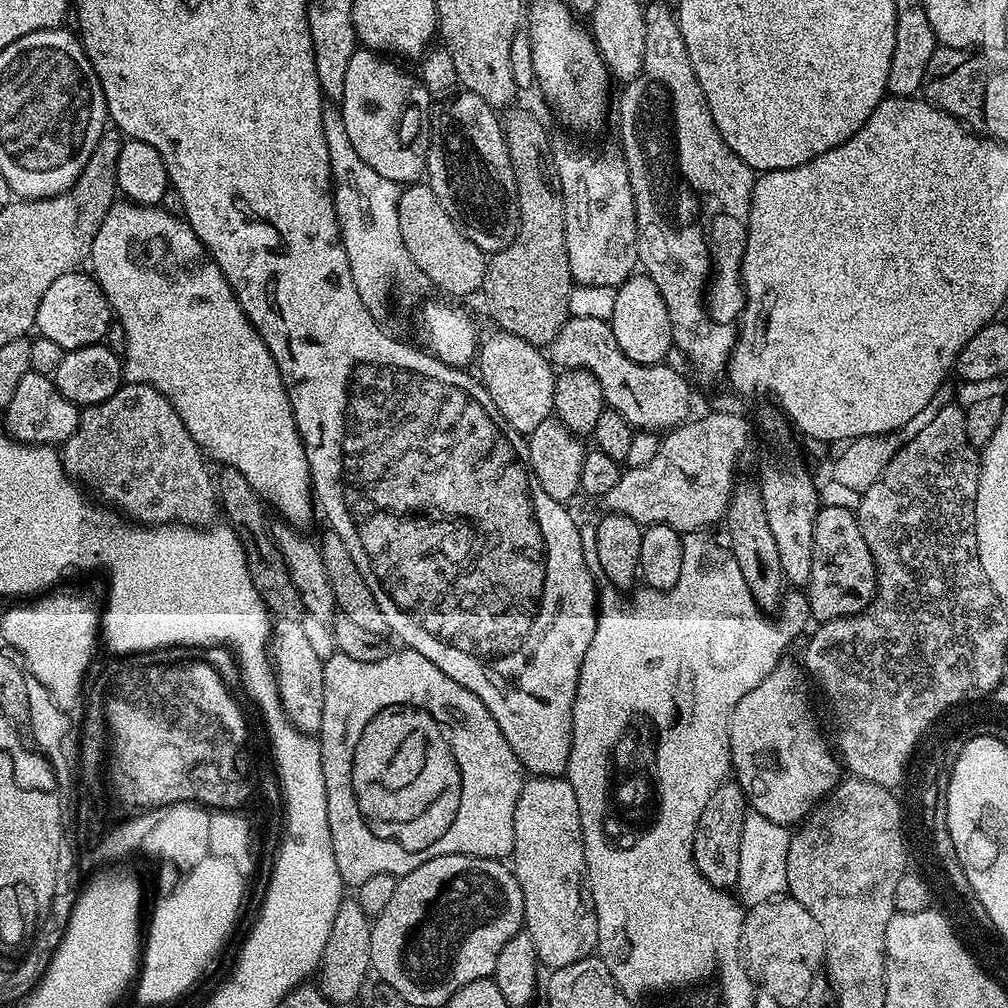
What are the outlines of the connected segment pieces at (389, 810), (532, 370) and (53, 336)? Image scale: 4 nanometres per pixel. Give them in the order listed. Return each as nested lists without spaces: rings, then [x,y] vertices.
[[[405,647],[404,652],[389,651],[386,658],[378,662],[358,662],[346,654],[335,651],[324,660],[322,670],[322,726],[318,733],[320,757],[322,758],[322,778],[326,782],[326,810],[334,862],[345,885],[359,886],[374,874],[390,874],[397,878],[412,872],[418,866],[439,856],[481,856],[487,860],[503,861],[511,857],[514,838],[514,812],[518,806],[518,794],[524,789],[526,770],[520,759],[510,750],[510,742],[502,734],[498,722],[486,710],[484,703],[466,686],[458,686],[454,678],[442,674],[430,658],[422,658],[413,648]]]
[[[497,331],[495,335],[490,337],[485,344],[483,341],[479,345],[480,372],[478,371],[478,379],[490,394],[490,398],[494,398],[494,406],[498,406],[498,410],[502,410],[502,418],[506,418],[506,422],[510,426],[514,426],[514,430],[518,430],[521,434],[530,433],[538,426],[542,426],[542,422],[553,415],[552,403],[554,402],[557,373],[547,355],[537,345],[526,342],[509,332]]]
[[[77,270],[62,274],[62,278],[57,278],[46,289],[46,294],[42,294],[42,302],[38,302],[35,331],[41,337],[56,342],[65,352],[101,343],[114,323],[114,313],[106,294],[100,289],[95,275],[85,272]]]

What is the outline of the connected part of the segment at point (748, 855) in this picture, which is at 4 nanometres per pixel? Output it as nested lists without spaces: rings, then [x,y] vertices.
[[[750,814],[745,817],[739,842],[739,880],[736,894],[745,907],[760,905],[783,895],[788,888],[788,861],[791,835],[785,825],[772,825],[768,819]]]

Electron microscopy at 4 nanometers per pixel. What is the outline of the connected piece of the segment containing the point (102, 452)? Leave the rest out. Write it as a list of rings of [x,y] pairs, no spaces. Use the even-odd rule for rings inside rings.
[[[121,383],[119,390],[110,394],[106,402],[87,405],[81,411],[78,430],[74,430],[62,445],[62,459],[64,469],[73,480],[85,489],[93,488],[101,496],[101,501],[115,506],[129,521],[146,526],[175,522],[208,526],[217,519],[218,488],[213,473],[211,476],[204,465],[205,453],[201,452],[194,438],[190,438],[190,430],[186,430],[172,403],[148,384]]]

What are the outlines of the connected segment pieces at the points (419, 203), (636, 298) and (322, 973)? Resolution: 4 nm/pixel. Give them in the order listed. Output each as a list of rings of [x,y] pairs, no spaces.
[[[413,182],[401,191],[398,230],[402,230],[406,254],[410,254],[417,273],[425,276],[434,287],[441,288],[445,297],[468,296],[483,289],[488,256],[474,246],[474,242],[470,242],[470,238],[466,238],[464,231],[456,225],[454,218],[446,214],[446,206],[438,202],[438,194],[434,194],[427,182]]]
[[[633,274],[616,289],[614,314],[610,321],[612,333],[626,358],[639,364],[658,364],[665,359],[668,351],[673,351],[672,327],[666,302],[658,294],[658,286],[647,274]]]
[[[355,898],[340,901],[338,914],[330,922],[328,937],[324,943],[324,955],[318,965],[318,987],[325,998],[333,1005],[348,1004],[364,988],[364,979],[370,976],[372,959],[370,958],[370,934],[372,920]]]

